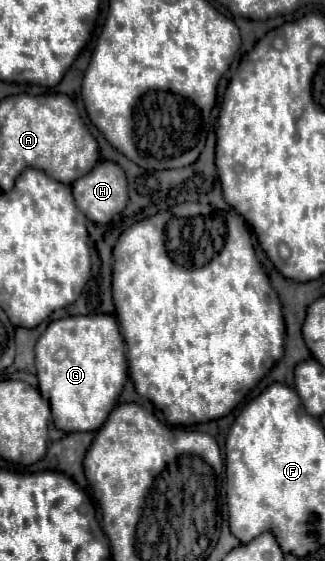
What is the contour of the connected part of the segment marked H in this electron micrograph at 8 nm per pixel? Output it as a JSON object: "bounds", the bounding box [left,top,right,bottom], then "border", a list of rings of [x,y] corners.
{"bounds":[73,160,127,224],"border":[[[101,160],[87,176],[75,180],[73,198],[91,222],[105,224],[127,204],[125,172],[119,164]]]}

